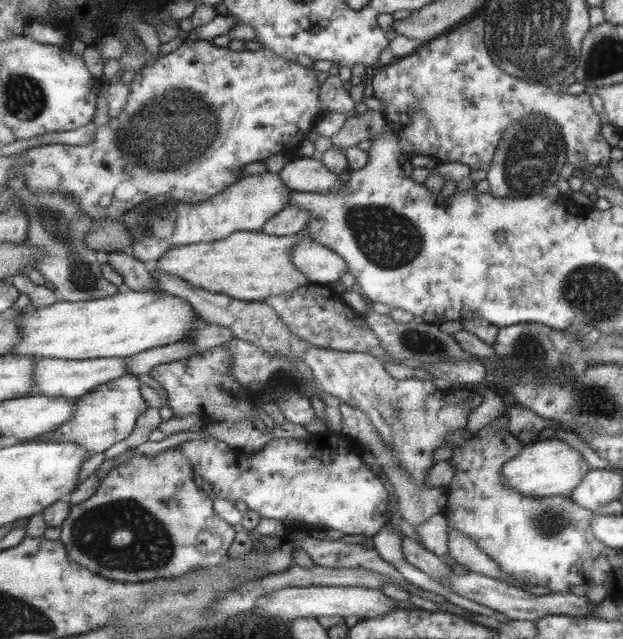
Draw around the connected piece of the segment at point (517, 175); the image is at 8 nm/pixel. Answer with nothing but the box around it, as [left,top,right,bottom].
[486,114,566,197]

